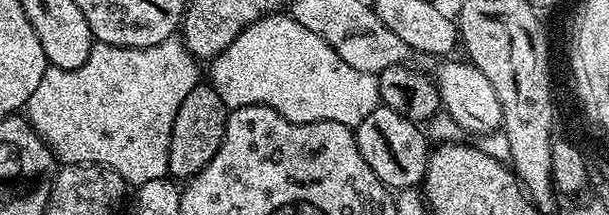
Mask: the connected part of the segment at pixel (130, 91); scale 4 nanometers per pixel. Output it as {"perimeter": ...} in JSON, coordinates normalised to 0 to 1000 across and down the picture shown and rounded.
{"perimeter":[[[279,177],[261,195],[255,214],[240,223],[204,223],[202,214],[182,214],[164,195],[154,200],[149,251],[143,251],[143,288],[123,326],[103,326],[102,316],[76,312],[71,363],[64,363],[64,400],[57,400],[57,437],[51,437],[44,488],[44,553],[54,600],[59,605],[71,665],[87,702],[89,730],[102,767],[108,763],[163,763],[167,781],[186,781],[189,809],[202,823],[207,860],[223,865],[235,847],[255,847],[255,828],[278,819],[278,684],[281,679],[281,586],[287,586],[287,530],[294,530],[294,493],[314,419],[332,367],[333,335],[327,321],[323,265],[314,256],[305,223],[302,186]]]}

